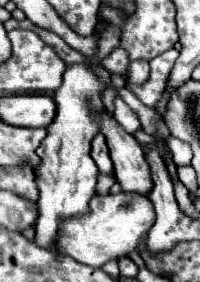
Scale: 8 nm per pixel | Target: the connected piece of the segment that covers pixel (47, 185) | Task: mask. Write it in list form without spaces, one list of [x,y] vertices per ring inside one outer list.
[[[68,65],[64,73],[64,81],[54,95],[58,105],[58,117],[48,125],[48,135],[36,149],[40,163],[34,167],[34,179],[38,187],[38,221],[36,221],[36,237],[34,243],[48,249],[50,253],[58,253],[56,237],[62,221],[72,217],[82,217],[90,213],[90,199],[96,195],[96,179],[98,169],[90,157],[90,141],[98,133],[98,123],[90,117],[92,111],[104,109],[100,101],[100,91],[104,85],[96,79],[96,75],[88,69],[88,65]]]

